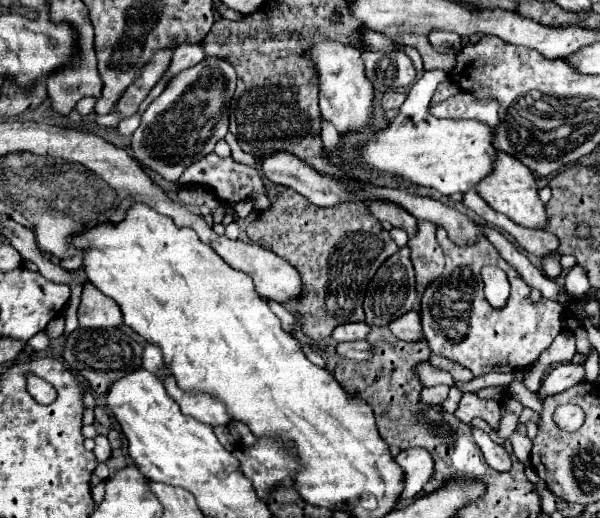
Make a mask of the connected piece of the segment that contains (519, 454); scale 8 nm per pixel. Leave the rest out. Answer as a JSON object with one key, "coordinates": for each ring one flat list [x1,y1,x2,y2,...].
{"coordinates":[[512,432,510,438,508,438,508,442,512,444,512,450,514,450,516,458,528,466,528,464,530,464,530,448,532,448,532,440,530,440,526,434]]}

